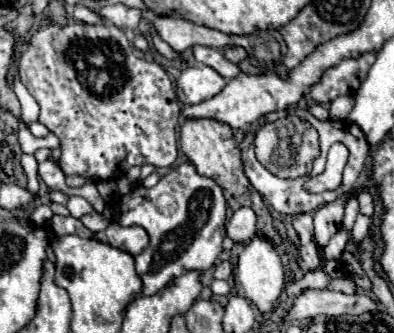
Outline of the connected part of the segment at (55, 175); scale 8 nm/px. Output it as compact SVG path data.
M52 159L42 161L42 163L38 165L38 175L40 175L40 179L44 179L44 183L46 183L50 189L56 189L56 191L62 191L62 193L70 195L72 189L66 185L64 173L62 173L62 169L60 169L60 165L58 165L56 161L52 161Z

